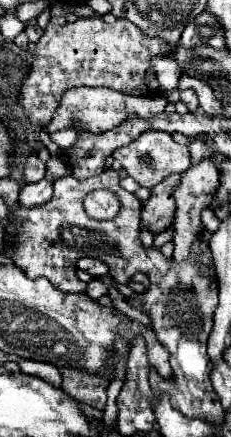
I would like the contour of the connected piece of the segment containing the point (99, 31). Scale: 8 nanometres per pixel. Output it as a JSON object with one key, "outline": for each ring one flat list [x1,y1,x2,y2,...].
{"outline":[[77,18,65,26,49,24,35,44,35,60,31,72,21,86,21,104,33,126,45,128,65,90,75,86,105,86,133,96,159,96,159,88,149,70,153,54,167,52,167,44,159,38,147,38,135,24,115,20,107,24,103,18]]}

